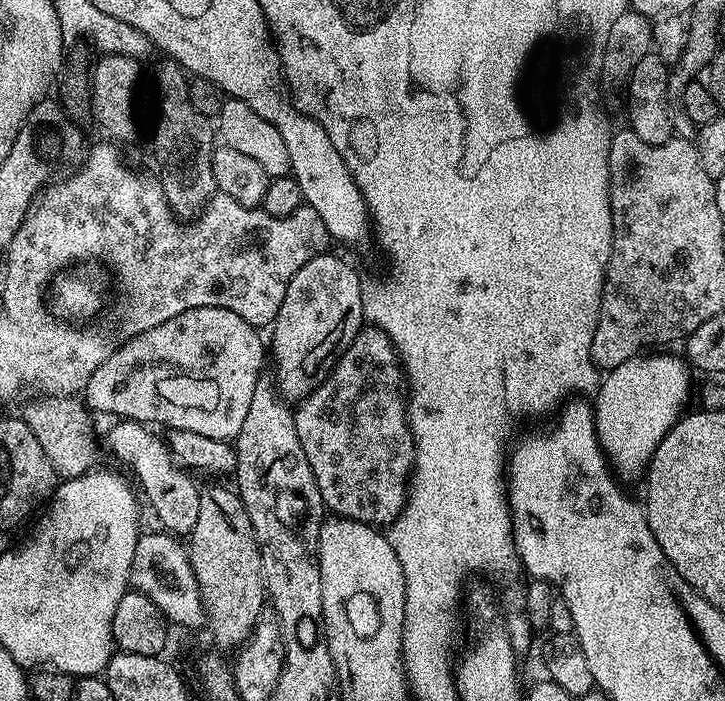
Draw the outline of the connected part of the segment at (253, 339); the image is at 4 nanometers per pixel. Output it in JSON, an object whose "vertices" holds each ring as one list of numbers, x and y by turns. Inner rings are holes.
{"vertices":[[225,308,186,310,154,330,123,341,90,374,83,403,93,413,125,416,128,422,164,424,165,429,191,430,206,434,206,438,231,441,242,430,254,386,262,374,260,366,266,362,266,344,256,332,253,325]]}

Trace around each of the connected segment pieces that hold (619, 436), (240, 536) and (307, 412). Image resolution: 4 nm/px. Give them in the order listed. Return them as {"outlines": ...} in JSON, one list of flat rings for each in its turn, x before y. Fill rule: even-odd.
{"outlines":[[[656,354,635,356,611,369,594,392,596,440,621,481,636,480,639,476,641,479,645,475,662,438,685,415,684,403,692,388,693,373,681,357,680,361,676,356,652,355]],[[200,488,198,522,194,522,194,530,186,540,188,561,204,603,206,628,212,631,212,640,217,644,213,645,220,650,243,645,261,619,260,611,266,608,260,548,244,503,229,488]],[[361,328,336,357,324,381,295,405,294,415,298,442,306,454,306,462,310,462,310,470,314,472,320,491,320,503,325,509,359,524,391,525,404,509,416,447,412,445,412,431,408,428,406,381,390,338,377,328]]]}

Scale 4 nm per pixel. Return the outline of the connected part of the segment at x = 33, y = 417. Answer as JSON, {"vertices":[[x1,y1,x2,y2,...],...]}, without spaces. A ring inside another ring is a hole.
{"vertices":[[46,396,28,403,23,405,25,408,22,419,30,426,34,438,38,438,42,450,46,450,46,458,50,458,57,477,81,476,97,467,96,440,92,437,93,417,79,399,70,396]]}

